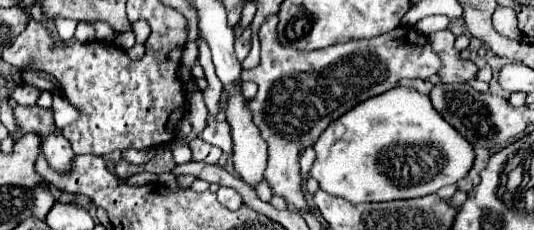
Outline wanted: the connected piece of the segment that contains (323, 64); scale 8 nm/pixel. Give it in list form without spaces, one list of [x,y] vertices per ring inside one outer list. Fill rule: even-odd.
[[[277,16],[267,18],[267,22],[259,30],[261,40],[261,62],[253,70],[243,70],[243,80],[257,82],[259,90],[255,98],[247,102],[251,106],[251,114],[255,118],[255,126],[259,126],[259,132],[263,134],[263,140],[267,142],[267,170],[265,170],[265,182],[273,188],[275,196],[283,196],[287,202],[287,208],[297,214],[307,214],[311,208],[305,202],[303,190],[301,190],[301,174],[299,174],[299,158],[307,146],[313,146],[317,138],[325,132],[325,128],[341,118],[345,112],[355,108],[357,104],[365,102],[367,98],[373,98],[377,94],[383,94],[401,78],[429,78],[437,74],[441,62],[437,54],[431,50],[429,38],[421,34],[415,26],[399,26],[387,34],[375,36],[371,40],[351,40],[335,46],[327,46],[323,50],[293,50],[291,46],[283,46],[277,38]]]

